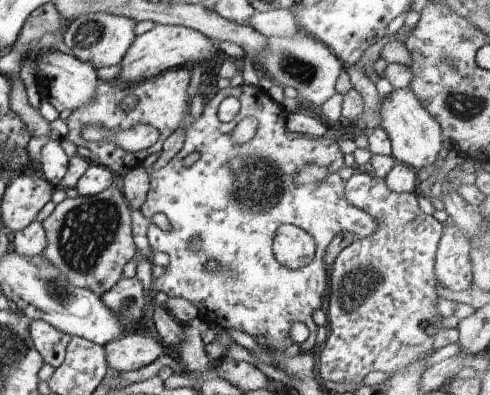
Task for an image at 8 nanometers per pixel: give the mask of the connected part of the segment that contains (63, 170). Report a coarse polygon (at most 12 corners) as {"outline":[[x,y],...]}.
{"outline":[[60,141],[42,147],[40,175],[54,187],[67,173],[69,158]]}

